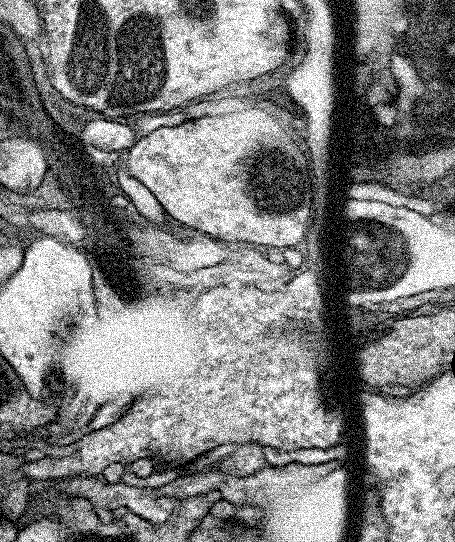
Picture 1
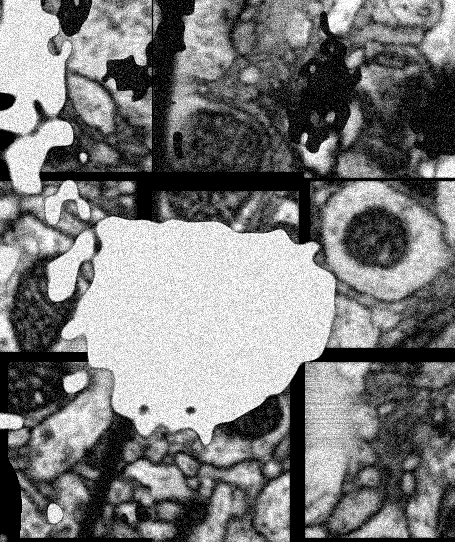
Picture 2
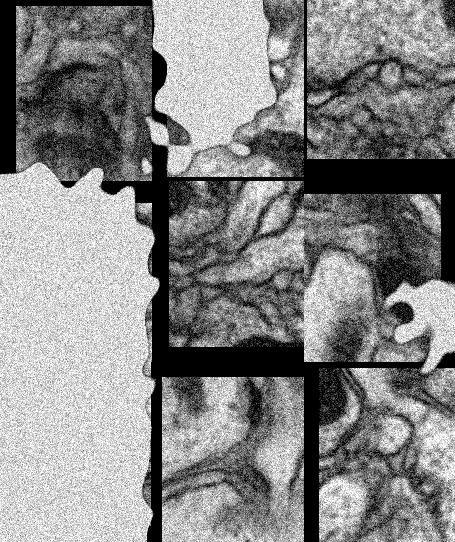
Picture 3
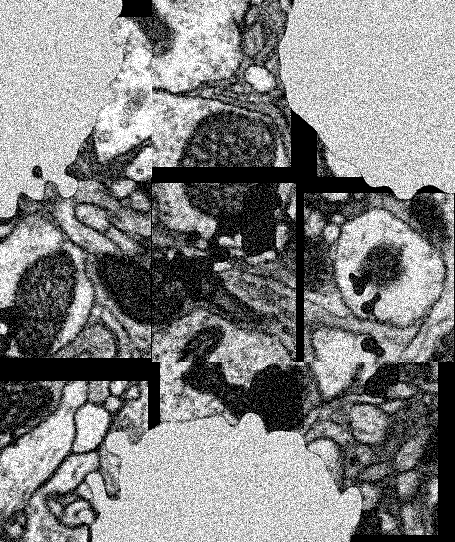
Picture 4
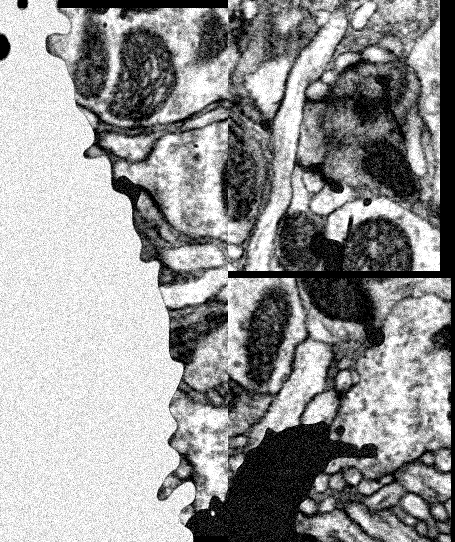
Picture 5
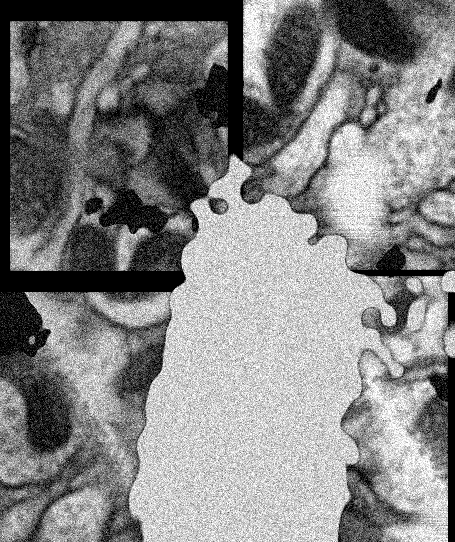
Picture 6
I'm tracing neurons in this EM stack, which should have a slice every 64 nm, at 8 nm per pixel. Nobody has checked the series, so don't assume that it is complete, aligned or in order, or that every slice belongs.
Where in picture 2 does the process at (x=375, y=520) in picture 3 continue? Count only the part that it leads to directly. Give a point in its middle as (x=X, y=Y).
(x=371, y=477)

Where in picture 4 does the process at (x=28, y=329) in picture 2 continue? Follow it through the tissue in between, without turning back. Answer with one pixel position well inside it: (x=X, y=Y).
(x=31, y=295)

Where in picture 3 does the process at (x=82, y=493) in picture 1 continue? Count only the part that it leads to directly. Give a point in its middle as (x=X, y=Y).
(x=319, y=132)

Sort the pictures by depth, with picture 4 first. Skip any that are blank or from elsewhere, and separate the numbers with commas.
4, 2, 6, 5, 3, 1

